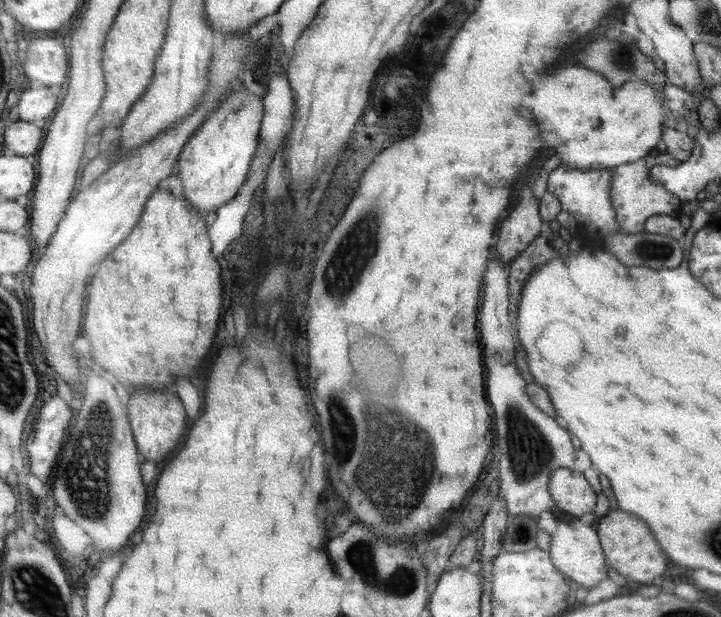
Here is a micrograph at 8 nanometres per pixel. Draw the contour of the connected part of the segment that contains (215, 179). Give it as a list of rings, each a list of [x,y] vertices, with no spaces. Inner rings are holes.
[[[237,84],[233,88],[235,90],[219,104],[209,120],[205,120],[199,132],[193,134],[179,162],[185,198],[205,214],[217,212],[239,196],[241,186],[251,176],[249,172],[253,170],[253,160],[261,146],[265,96],[257,96],[245,84]]]

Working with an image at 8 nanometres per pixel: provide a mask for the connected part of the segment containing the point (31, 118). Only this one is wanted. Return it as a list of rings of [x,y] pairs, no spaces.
[[[49,86],[41,88],[25,88],[19,98],[19,118],[25,122],[35,124],[43,118],[53,118],[55,110],[59,110],[59,102],[63,100],[63,94],[53,92]]]

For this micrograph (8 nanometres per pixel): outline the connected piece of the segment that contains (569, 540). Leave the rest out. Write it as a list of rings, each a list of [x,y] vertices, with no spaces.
[[[559,520],[557,522],[557,534],[553,538],[553,562],[557,564],[557,568],[561,568],[561,572],[565,572],[565,576],[579,588],[593,588],[597,586],[601,580],[609,578],[609,564],[605,560],[605,546],[601,542],[601,534],[599,530],[595,530],[589,520]]]

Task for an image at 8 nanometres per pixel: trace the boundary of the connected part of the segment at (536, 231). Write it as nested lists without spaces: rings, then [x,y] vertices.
[[[523,184],[521,190],[517,190],[517,196],[519,204],[501,222],[499,240],[495,244],[497,256],[507,264],[513,264],[519,256],[523,256],[537,236],[549,228],[541,220],[541,200],[533,196],[529,184]]]

